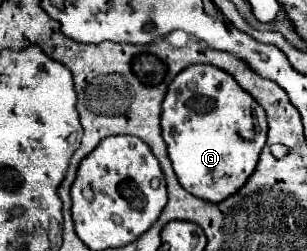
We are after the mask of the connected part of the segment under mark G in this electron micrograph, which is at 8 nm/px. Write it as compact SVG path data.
M195 64L175 76L161 106L161 132L173 170L187 192L207 202L221 202L245 184L267 136L267 124L255 122L253 114L265 110L225 70Z

